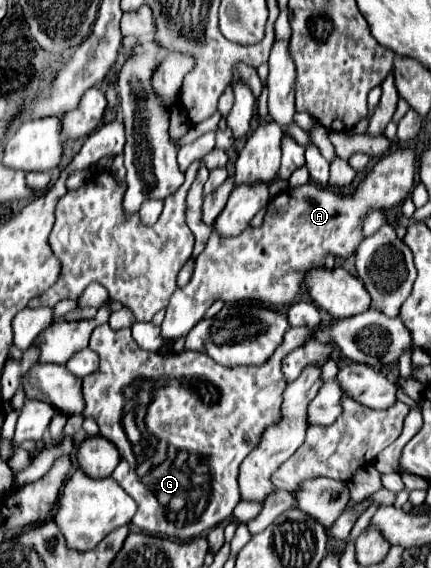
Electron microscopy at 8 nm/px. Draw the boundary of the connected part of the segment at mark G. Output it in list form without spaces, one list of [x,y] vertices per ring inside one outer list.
[[[107,323],[99,325],[93,331],[93,351],[101,357],[101,365],[93,375],[87,375],[83,379],[83,399],[85,399],[85,417],[93,417],[99,425],[99,433],[107,439],[111,439],[115,443],[115,447],[121,453],[121,461],[113,471],[113,479],[135,499],[137,503],[137,513],[133,517],[133,525],[137,531],[145,533],[145,535],[153,535],[153,537],[167,537],[167,539],[177,539],[177,541],[191,541],[195,537],[201,537],[205,533],[209,533],[213,527],[217,527],[221,521],[231,517],[231,507],[237,505],[239,501],[239,489],[237,489],[237,473],[239,473],[239,465],[241,461],[259,445],[259,439],[263,435],[263,431],[267,427],[271,427],[273,423],[281,421],[281,403],[283,403],[283,391],[287,387],[287,379],[281,373],[283,367],[283,357],[287,357],[287,353],[291,353],[293,349],[297,349],[299,345],[307,343],[313,339],[313,333],[317,329],[313,327],[289,327],[283,339],[283,345],[279,345],[279,349],[271,355],[271,361],[267,361],[267,365],[261,367],[235,367],[235,369],[227,369],[223,365],[215,365],[215,361],[211,361],[205,353],[199,351],[179,351],[175,355],[175,351],[169,351],[167,355],[159,353],[159,351],[143,351],[139,349],[139,345],[135,343],[135,339],[131,337],[131,329],[121,329],[121,331],[113,331]]]

